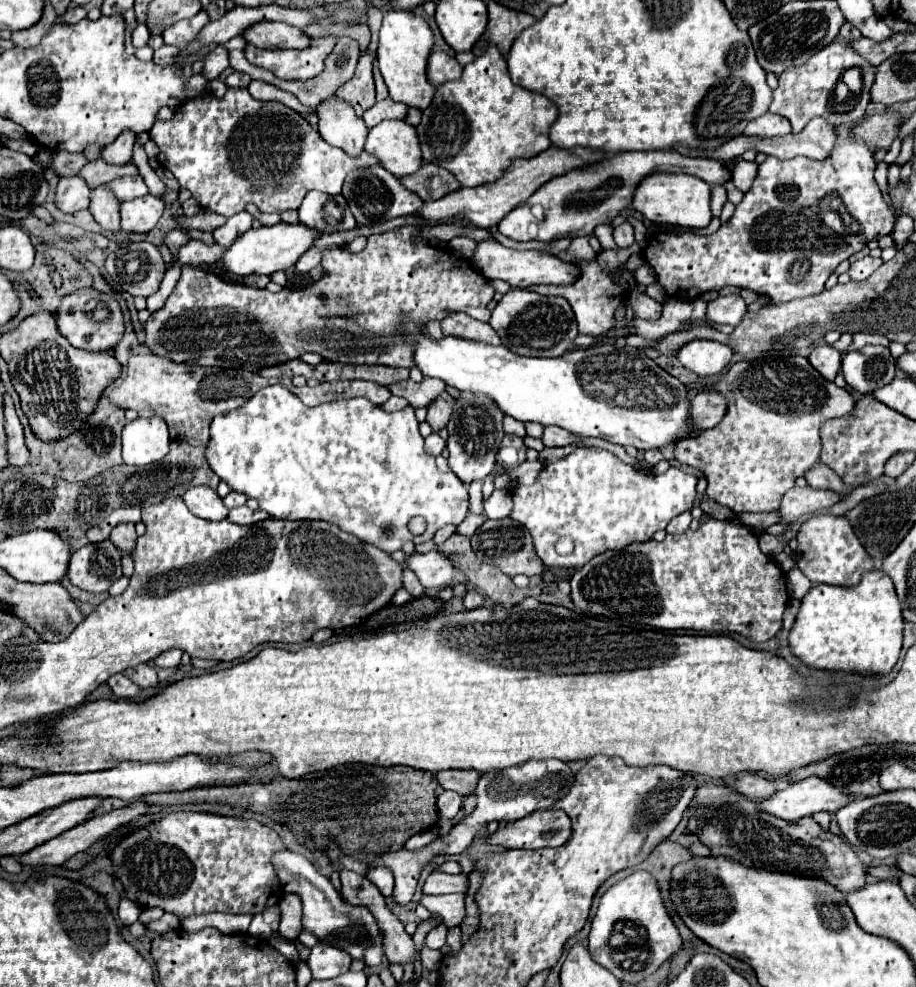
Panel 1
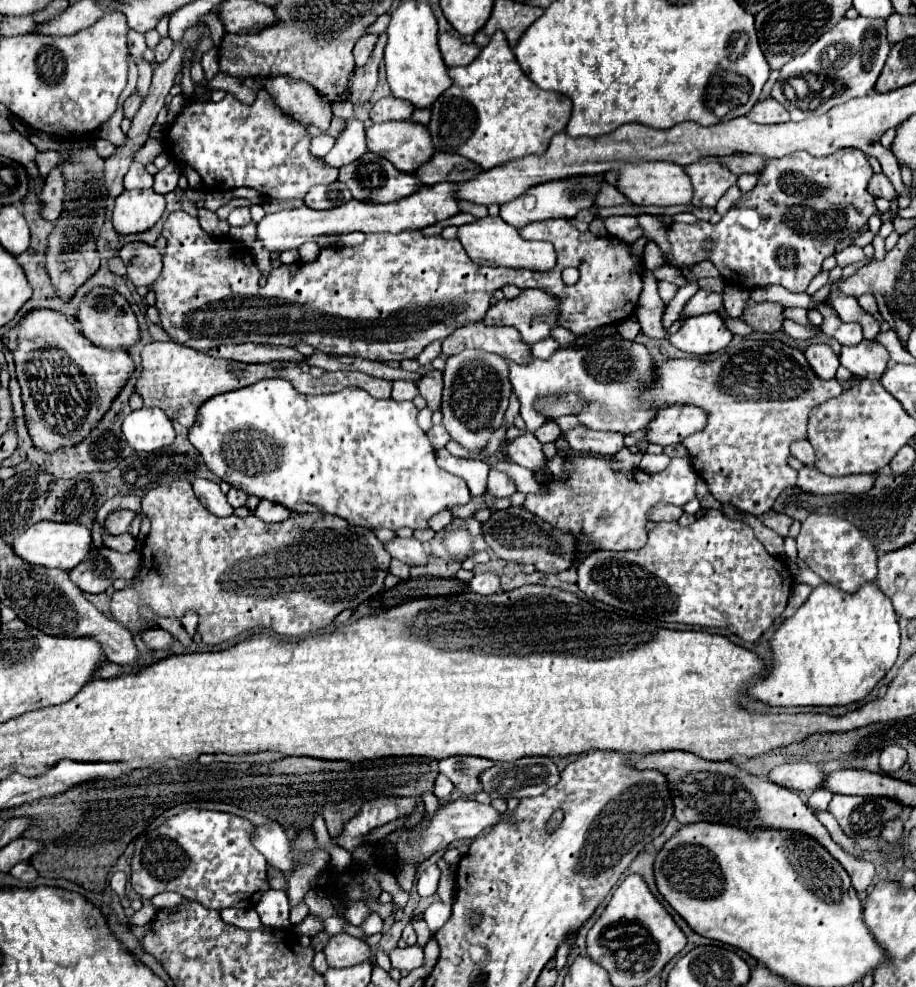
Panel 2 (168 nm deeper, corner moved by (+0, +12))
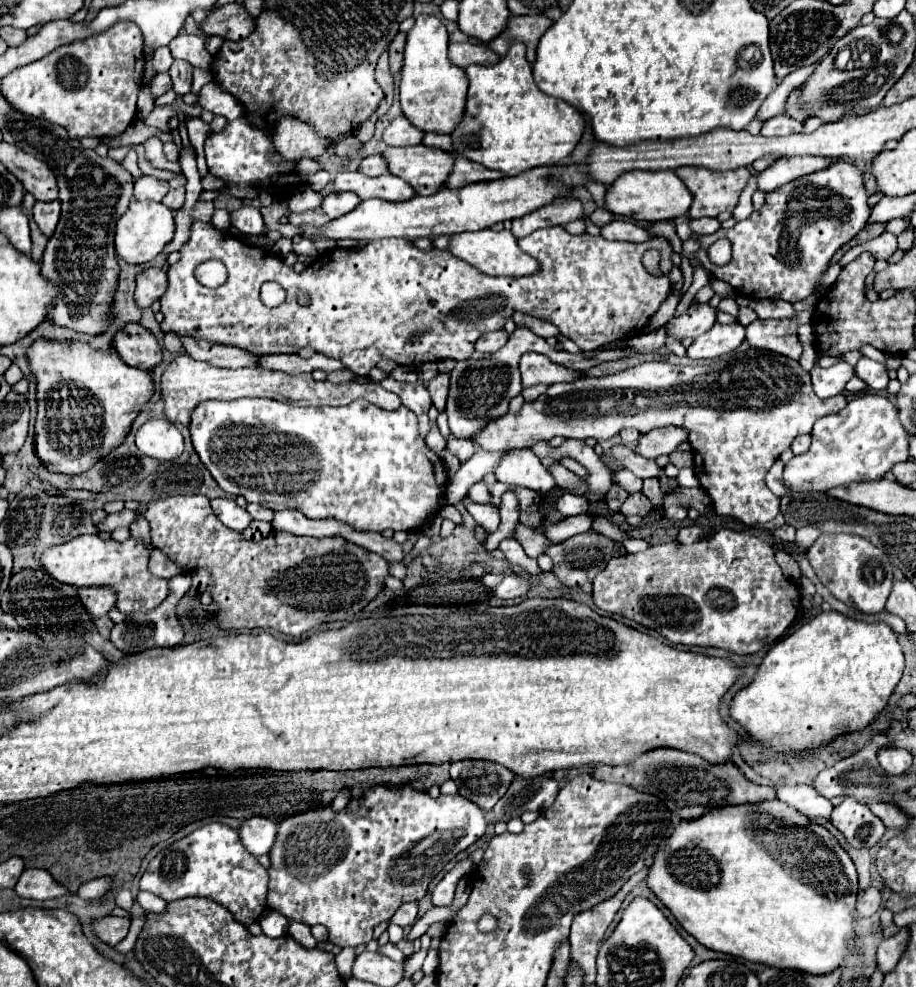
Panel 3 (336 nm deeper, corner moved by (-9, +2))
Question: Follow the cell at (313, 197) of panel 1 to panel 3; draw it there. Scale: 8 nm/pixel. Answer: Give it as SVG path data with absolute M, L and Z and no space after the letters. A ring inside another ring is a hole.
M331 193L323 199L321 207L331 219L337 219L337 217L353 211L359 203L361 203L361 199L353 193Z

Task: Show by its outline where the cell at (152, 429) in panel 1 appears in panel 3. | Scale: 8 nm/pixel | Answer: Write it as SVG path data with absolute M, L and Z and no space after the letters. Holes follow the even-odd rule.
M163 417L147 421L137 431L135 443L147 457L159 461L171 461L183 453L183 435L171 421Z

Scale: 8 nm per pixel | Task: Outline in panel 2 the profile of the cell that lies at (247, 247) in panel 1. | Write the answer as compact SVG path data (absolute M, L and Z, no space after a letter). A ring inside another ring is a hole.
M440 183L434 187L422 187L416 193L412 193L410 197L404 197L404 199L388 203L388 205L364 205L364 203L352 199L346 205L340 205L340 207L334 207L328 211L314 211L314 209L302 205L302 207L296 207L290 211L264 215L264 219L256 225L256 241L260 241L264 249L274 253L274 251L298 249L302 243L316 241L322 235L346 235L352 231L400 233L400 231L408 231L408 229L422 229L426 225L440 223L460 211L458 201L452 197L452 189L456 189L456 185Z

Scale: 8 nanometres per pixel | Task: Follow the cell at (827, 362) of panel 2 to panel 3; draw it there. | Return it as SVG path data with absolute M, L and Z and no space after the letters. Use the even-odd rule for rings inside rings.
M839 361L837 365L833 365L829 369L821 369L821 367L813 367L811 369L813 391L821 399L835 397L835 395L843 393L845 391L845 383L851 377L853 377L853 367L849 363L845 363L845 361Z

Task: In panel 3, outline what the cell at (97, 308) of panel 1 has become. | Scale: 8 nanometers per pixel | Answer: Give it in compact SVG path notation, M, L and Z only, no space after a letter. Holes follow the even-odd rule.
M127 325L125 331L117 333L113 347L117 355L131 367L141 371L151 371L163 361L163 351L157 339L141 325Z

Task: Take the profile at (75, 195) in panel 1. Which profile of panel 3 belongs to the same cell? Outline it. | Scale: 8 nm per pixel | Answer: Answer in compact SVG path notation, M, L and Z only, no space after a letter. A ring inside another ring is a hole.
M53 201L53 203L35 203L33 207L33 219L37 223L37 227L47 235L51 237L53 231L55 231L55 225L59 221L59 211L61 211L61 203L59 201Z

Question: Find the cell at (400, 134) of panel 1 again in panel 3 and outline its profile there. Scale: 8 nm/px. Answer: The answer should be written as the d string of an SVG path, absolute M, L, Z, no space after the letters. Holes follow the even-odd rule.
M413 145L413 147L387 147L385 159L389 173L407 181L417 195L433 195L453 171L453 155L441 149Z

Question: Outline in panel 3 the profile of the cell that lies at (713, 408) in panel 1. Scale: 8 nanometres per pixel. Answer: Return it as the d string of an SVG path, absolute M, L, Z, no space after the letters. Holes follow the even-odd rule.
M661 427L641 435L635 453L645 459L657 459L659 455L671 455L679 443L687 439L685 431L679 427Z

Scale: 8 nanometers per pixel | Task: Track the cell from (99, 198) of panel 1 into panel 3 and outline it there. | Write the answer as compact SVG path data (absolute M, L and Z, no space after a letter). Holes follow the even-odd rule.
M149 137L143 143L143 147L145 147L145 153L147 153L147 157L149 157L149 161L151 161L153 167L159 167L159 169L165 169L165 171L171 171L171 173L183 173L179 163L167 161L167 157L163 153L163 143L157 137Z

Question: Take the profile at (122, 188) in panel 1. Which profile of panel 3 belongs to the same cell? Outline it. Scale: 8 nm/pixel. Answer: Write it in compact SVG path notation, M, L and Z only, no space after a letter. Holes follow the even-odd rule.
M145 175L135 181L135 199L139 199L139 201L145 201L145 199L161 201L167 193L169 193L169 183L163 179Z

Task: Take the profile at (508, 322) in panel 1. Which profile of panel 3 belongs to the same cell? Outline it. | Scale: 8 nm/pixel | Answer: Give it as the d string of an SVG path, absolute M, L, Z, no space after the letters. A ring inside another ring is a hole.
M501 329L501 331L491 331L491 333L485 333L477 339L475 343L475 351L481 351L481 353L495 353L499 351L503 345L507 343L507 333Z

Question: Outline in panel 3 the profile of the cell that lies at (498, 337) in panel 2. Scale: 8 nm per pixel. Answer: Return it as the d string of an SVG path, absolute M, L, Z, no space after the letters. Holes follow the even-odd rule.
M525 353L521 357L521 377L523 377L523 387L533 387L539 383L543 385L571 383L579 379L579 373L575 369L553 363L547 355Z

